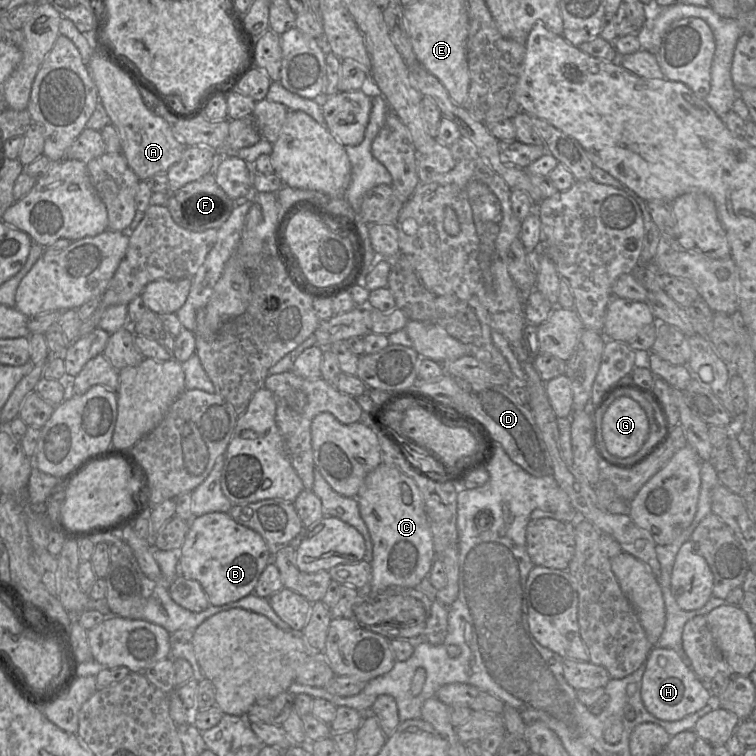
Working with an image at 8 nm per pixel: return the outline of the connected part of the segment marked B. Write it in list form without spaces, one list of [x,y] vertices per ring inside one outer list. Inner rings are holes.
[[[222,512],[193,517],[180,550],[179,575],[199,582],[211,606],[226,605],[253,594],[264,569],[274,563],[259,533]]]

